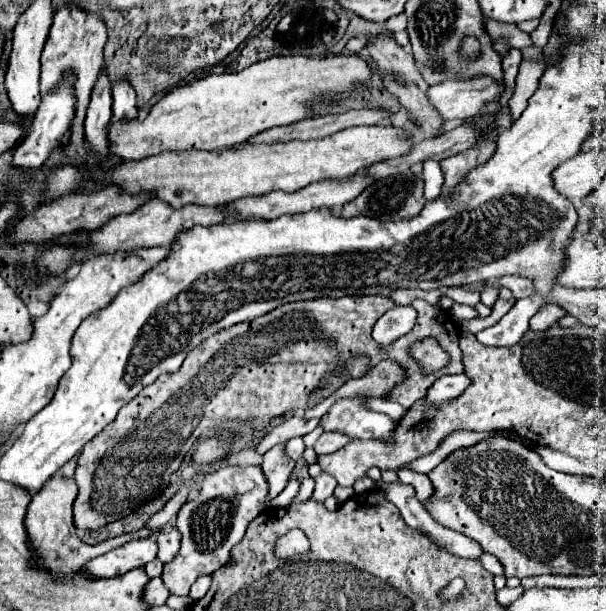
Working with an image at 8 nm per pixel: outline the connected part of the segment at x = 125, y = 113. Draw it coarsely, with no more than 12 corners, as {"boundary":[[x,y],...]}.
{"boundary":[[122,81],[112,89],[112,121],[138,115],[136,93]]}

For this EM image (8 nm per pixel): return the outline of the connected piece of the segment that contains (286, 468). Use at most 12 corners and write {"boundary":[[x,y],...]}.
{"boundary":[[274,445],[262,457],[262,471],[270,485],[268,501],[288,483],[294,461],[284,445]]}

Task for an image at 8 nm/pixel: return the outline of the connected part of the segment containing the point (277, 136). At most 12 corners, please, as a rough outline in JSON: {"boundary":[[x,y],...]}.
{"boundary":[[386,109],[312,117],[258,133],[248,143],[322,139],[356,125],[390,123]]}

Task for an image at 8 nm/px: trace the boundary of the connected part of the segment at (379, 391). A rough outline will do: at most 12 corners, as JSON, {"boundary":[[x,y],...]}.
{"boundary":[[380,361],[372,371],[347,381],[304,417],[320,419],[340,398],[386,397],[404,369],[396,361]]}

